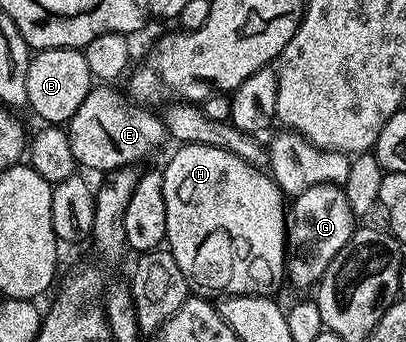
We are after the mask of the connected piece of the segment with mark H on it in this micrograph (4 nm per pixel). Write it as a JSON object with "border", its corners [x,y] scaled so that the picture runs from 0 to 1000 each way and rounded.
{"border":[[[448,424],[421,453],[419,474],[411,477],[409,494],[397,497],[397,509],[404,523],[404,605],[409,608],[404,705],[414,719],[414,737],[433,757],[443,792],[453,792],[461,825],[470,836],[490,833],[498,845],[520,845],[527,863],[564,863],[569,857],[665,863],[677,854],[672,845],[685,830],[697,830],[704,792],[709,599],[700,585],[695,556],[687,553],[663,503],[635,494],[628,482],[616,482],[601,465],[584,459],[579,447],[564,447],[530,424]]]}

